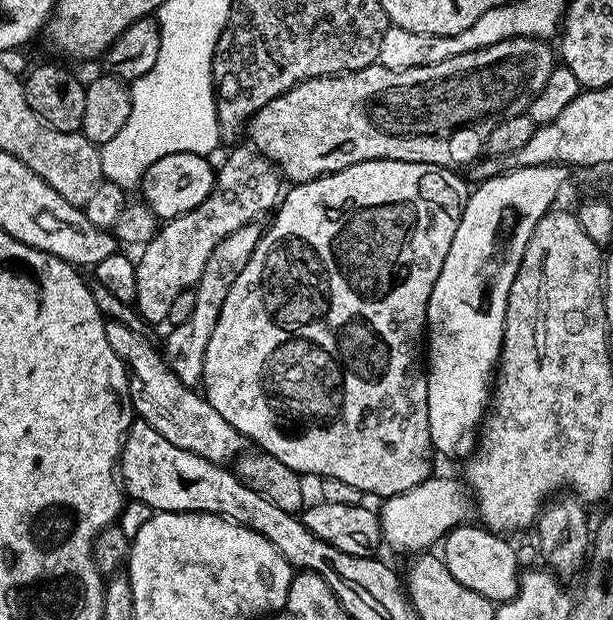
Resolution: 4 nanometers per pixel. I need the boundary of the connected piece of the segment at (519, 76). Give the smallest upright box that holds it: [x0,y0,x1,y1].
[247,37,555,184]

